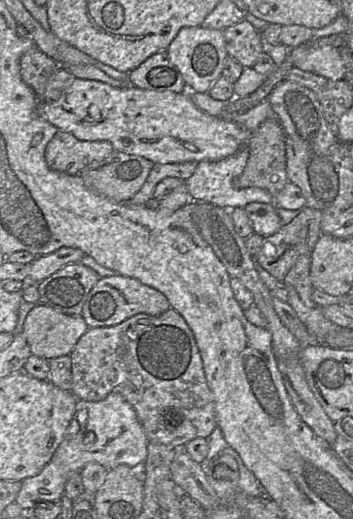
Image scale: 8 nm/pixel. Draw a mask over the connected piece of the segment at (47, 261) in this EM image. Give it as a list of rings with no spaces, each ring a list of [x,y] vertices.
[[[61,247],[50,254],[36,257],[30,263],[29,277],[39,283],[65,265],[80,262],[84,256],[81,249]]]

